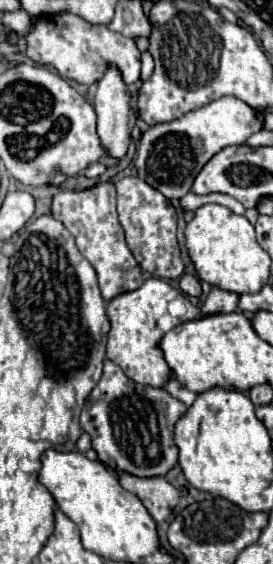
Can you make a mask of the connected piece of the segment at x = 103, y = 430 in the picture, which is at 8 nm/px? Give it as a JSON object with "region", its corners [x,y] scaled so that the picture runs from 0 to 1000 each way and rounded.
{"region":[[[385,638],[377,667],[297,730],[297,759],[333,770],[341,798],[392,830],[560,848],[604,844],[648,823],[656,798],[634,784],[634,759],[678,730],[685,720],[612,699],[604,688],[495,681],[436,649]]]}

